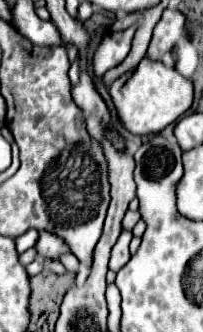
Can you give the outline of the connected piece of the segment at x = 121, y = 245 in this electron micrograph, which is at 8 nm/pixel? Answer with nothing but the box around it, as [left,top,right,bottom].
[109,228,131,270]

